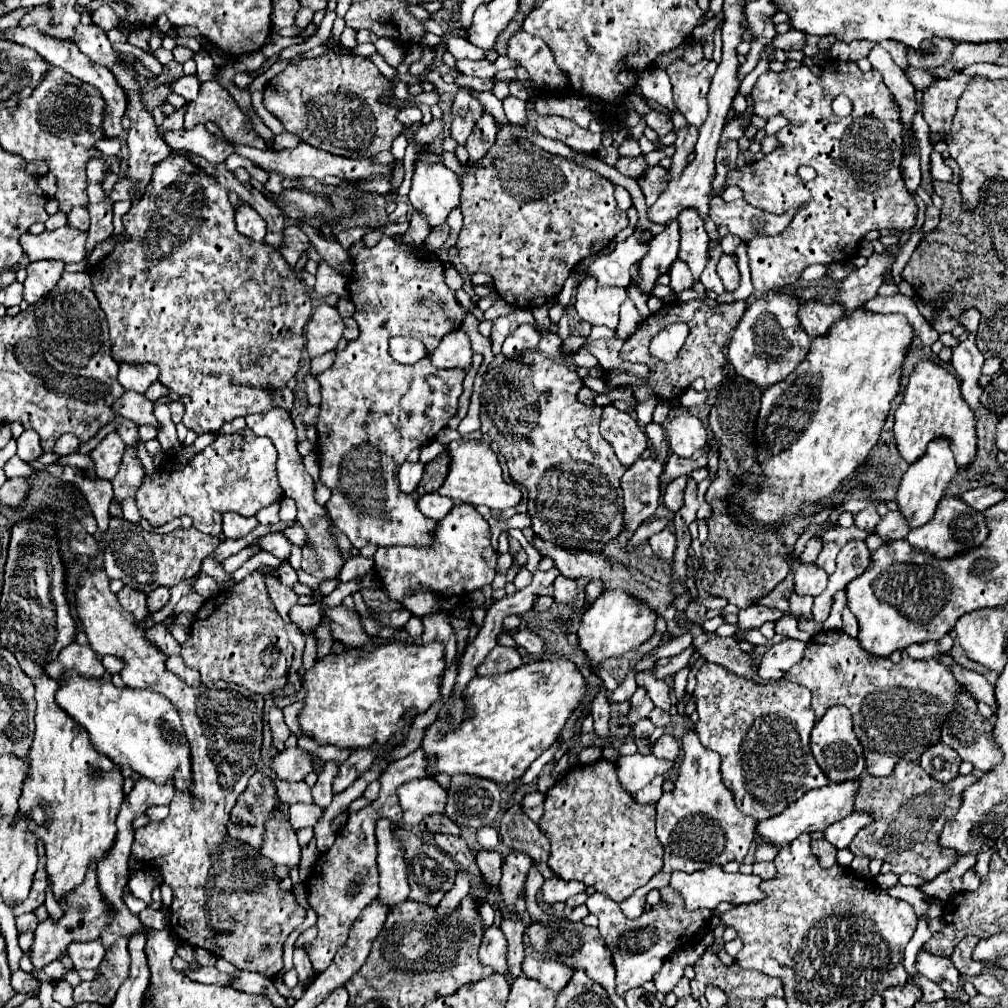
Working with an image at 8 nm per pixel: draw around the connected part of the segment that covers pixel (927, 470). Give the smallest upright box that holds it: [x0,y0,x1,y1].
[896,439,958,529]

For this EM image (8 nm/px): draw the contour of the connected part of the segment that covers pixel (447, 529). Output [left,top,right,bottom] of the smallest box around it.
[374,503,498,601]

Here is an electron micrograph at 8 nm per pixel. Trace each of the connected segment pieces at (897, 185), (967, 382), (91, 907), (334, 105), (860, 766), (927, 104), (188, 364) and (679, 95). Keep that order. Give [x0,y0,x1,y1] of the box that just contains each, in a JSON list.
[[726,61,916,293],[952,333,984,413],[30,867,108,971],[262,51,404,157],[810,705,866,783],[922,75,968,133],[90,155,312,435],[668,59,717,127]]

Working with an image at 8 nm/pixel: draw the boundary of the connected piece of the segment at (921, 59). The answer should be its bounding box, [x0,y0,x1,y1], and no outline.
[906,39,954,69]

